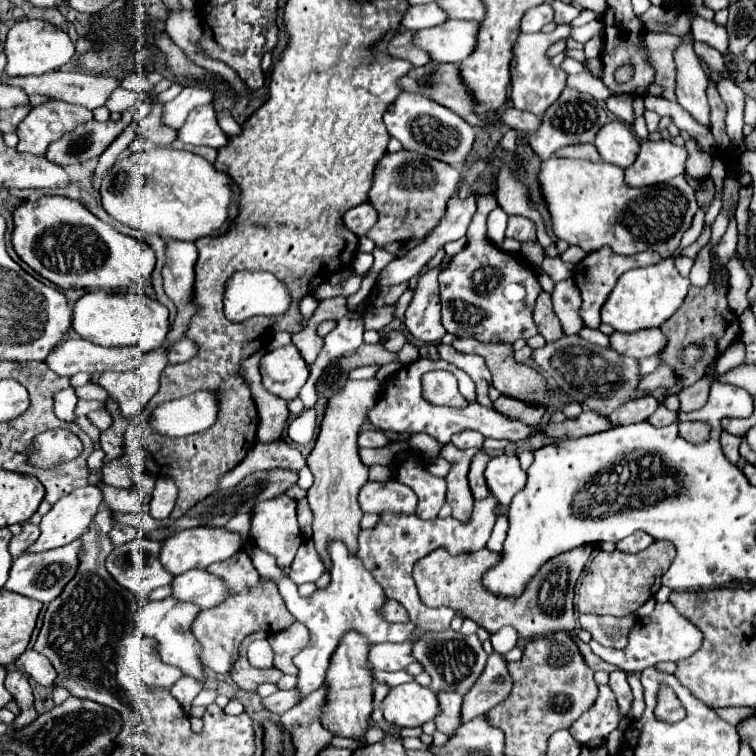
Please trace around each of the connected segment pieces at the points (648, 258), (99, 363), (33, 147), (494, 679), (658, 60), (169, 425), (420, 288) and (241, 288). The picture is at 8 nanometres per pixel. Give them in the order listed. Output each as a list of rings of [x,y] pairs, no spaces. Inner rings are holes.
[[[603,247],[603,249],[597,249],[593,253],[589,253],[583,261],[579,261],[575,265],[575,273],[573,273],[573,279],[575,279],[575,285],[579,287],[581,291],[581,297],[583,297],[583,305],[581,305],[581,317],[585,321],[587,327],[591,329],[597,329],[601,325],[601,307],[605,303],[605,299],[609,297],[615,281],[629,269],[633,267],[649,267],[649,265],[657,265],[661,261],[659,253],[655,251],[643,251],[643,253],[635,253],[635,255],[619,255],[615,253],[611,247]]]
[[[65,339],[49,355],[47,365],[57,375],[75,375],[79,371],[127,371],[135,369],[143,353],[135,347],[101,347],[87,339]]]
[[[47,101],[39,107],[33,107],[25,121],[17,127],[19,135],[19,153],[45,155],[51,141],[63,137],[77,125],[83,125],[93,119],[89,109],[77,105],[65,105],[63,101]]]
[[[491,653],[487,667],[475,687],[463,697],[463,721],[485,715],[511,693],[513,681],[507,671],[507,661],[501,653]]]
[[[647,31],[643,35],[643,47],[647,49],[647,59],[655,69],[655,85],[663,89],[661,97],[675,101],[675,59],[673,53],[681,45],[681,37],[671,33],[655,33]]]
[[[197,391],[159,405],[151,415],[157,433],[183,437],[209,429],[217,421],[219,391]]]
[[[433,267],[423,273],[413,289],[413,299],[405,311],[407,331],[423,343],[439,343],[445,335],[441,325],[441,299],[439,299],[439,277],[441,267]]]
[[[239,271],[231,275],[231,281],[227,281],[223,301],[225,301],[225,317],[235,323],[241,323],[256,315],[277,315],[287,311],[291,297],[287,287],[281,281],[277,281],[277,277],[273,277],[271,273]]]

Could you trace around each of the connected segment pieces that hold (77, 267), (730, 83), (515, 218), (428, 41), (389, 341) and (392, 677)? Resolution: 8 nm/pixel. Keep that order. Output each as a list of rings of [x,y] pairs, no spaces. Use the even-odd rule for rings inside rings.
[[[43,197],[15,209],[13,249],[41,277],[59,289],[127,289],[147,281],[155,267],[149,245],[119,233],[95,217],[81,201],[67,197]]]
[[[721,79],[717,83],[717,91],[723,99],[723,103],[727,105],[727,117],[725,117],[725,125],[727,125],[727,135],[731,137],[731,141],[743,139],[743,109],[745,109],[745,93],[739,89],[739,85],[733,79]]]
[[[511,215],[509,225],[507,225],[507,237],[513,237],[517,241],[529,241],[535,239],[535,225],[527,217],[521,215]]]
[[[449,19],[443,25],[423,29],[415,35],[415,45],[425,49],[433,61],[461,63],[473,53],[479,23]]]
[[[391,331],[389,335],[387,335],[387,339],[383,341],[383,347],[387,349],[387,351],[391,351],[391,353],[397,353],[403,345],[405,345],[405,335],[403,333],[399,333],[399,331]]]
[[[372,668],[372,675],[375,677],[375,683],[383,683],[387,687],[397,687],[401,683],[413,681],[413,677],[407,675],[405,671],[399,671],[399,673],[379,673],[377,669]]]

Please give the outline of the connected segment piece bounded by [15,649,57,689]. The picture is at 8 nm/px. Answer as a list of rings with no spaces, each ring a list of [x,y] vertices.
[[[27,649],[23,653],[23,657],[17,659],[15,665],[21,671],[25,671],[29,677],[33,677],[39,685],[43,685],[47,689],[53,689],[55,687],[55,679],[57,679],[55,667],[51,665],[51,661],[47,661],[47,657],[43,657],[35,649]]]

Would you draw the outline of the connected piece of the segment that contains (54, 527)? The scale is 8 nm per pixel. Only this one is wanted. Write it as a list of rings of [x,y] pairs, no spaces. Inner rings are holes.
[[[87,485],[87,487],[81,487],[81,489],[75,489],[71,491],[67,497],[61,497],[49,513],[43,515],[39,527],[41,527],[41,537],[29,547],[31,553],[37,553],[37,551],[49,551],[49,549],[57,549],[57,547],[63,547],[75,539],[79,539],[91,525],[95,513],[99,511],[99,505],[103,501],[103,493],[99,487],[93,487],[93,485]]]

